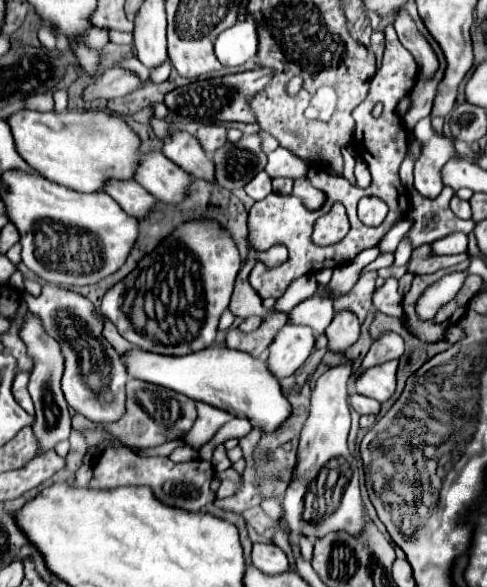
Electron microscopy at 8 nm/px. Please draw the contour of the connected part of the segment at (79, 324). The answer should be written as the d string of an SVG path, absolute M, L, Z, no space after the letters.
M45 284L41 296L27 296L29 310L39 316L43 328L59 340L63 358L65 358L65 374L63 374L63 394L67 404L87 416L93 422L115 422L125 412L125 382L129 378L123 356L103 340L103 318L101 312L93 306L85 296L65 290L59 286Z

